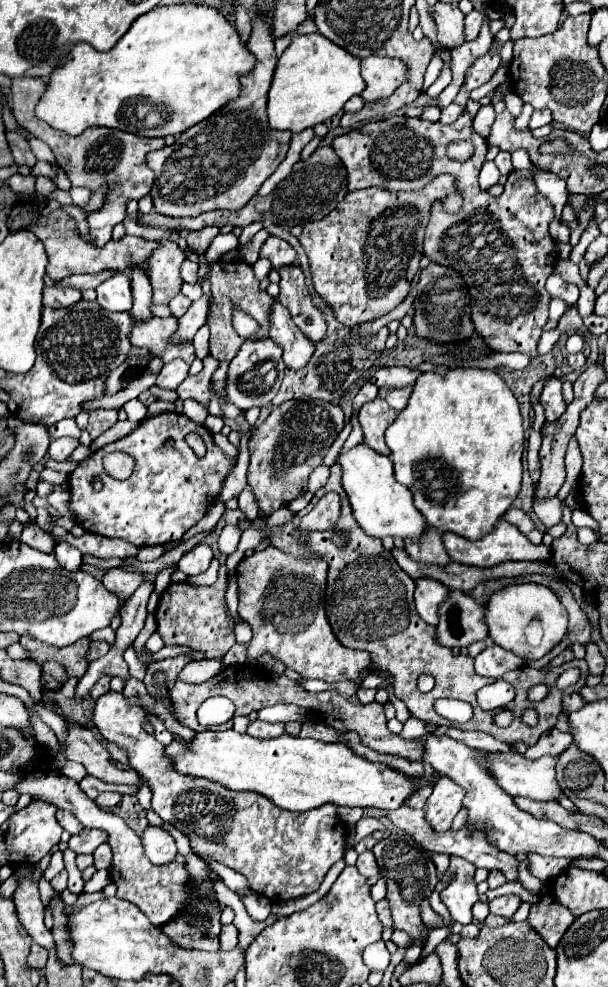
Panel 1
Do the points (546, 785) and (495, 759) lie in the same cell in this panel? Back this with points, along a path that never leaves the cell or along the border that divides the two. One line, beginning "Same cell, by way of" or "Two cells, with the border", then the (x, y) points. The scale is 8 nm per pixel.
Same cell, by way of (519, 773)

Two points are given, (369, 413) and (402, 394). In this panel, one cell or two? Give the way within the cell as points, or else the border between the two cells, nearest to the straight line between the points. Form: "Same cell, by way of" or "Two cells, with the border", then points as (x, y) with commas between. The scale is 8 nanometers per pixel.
Two cells, with the border (378, 397), (386, 400), (386, 402), (399, 413)

